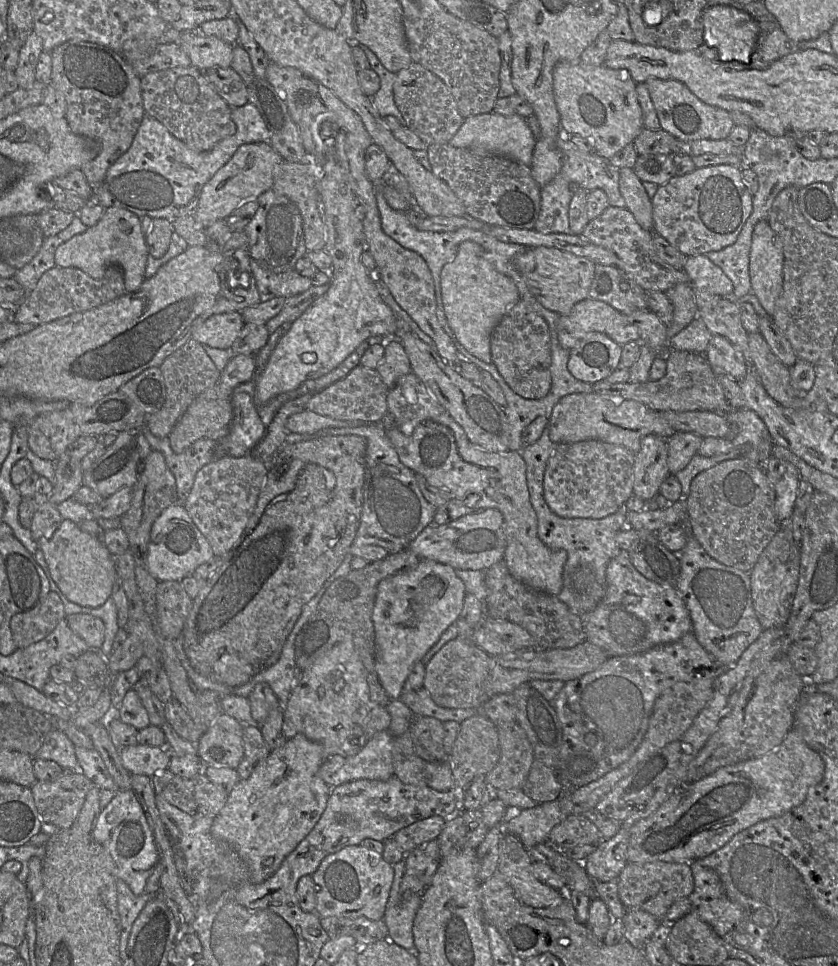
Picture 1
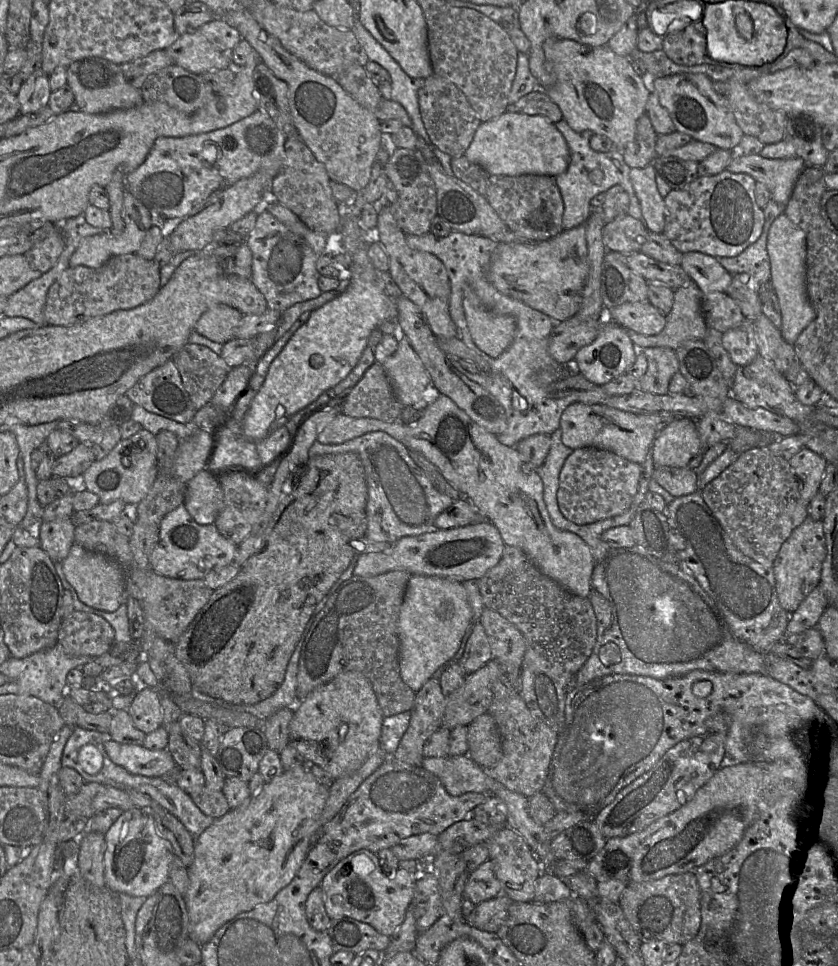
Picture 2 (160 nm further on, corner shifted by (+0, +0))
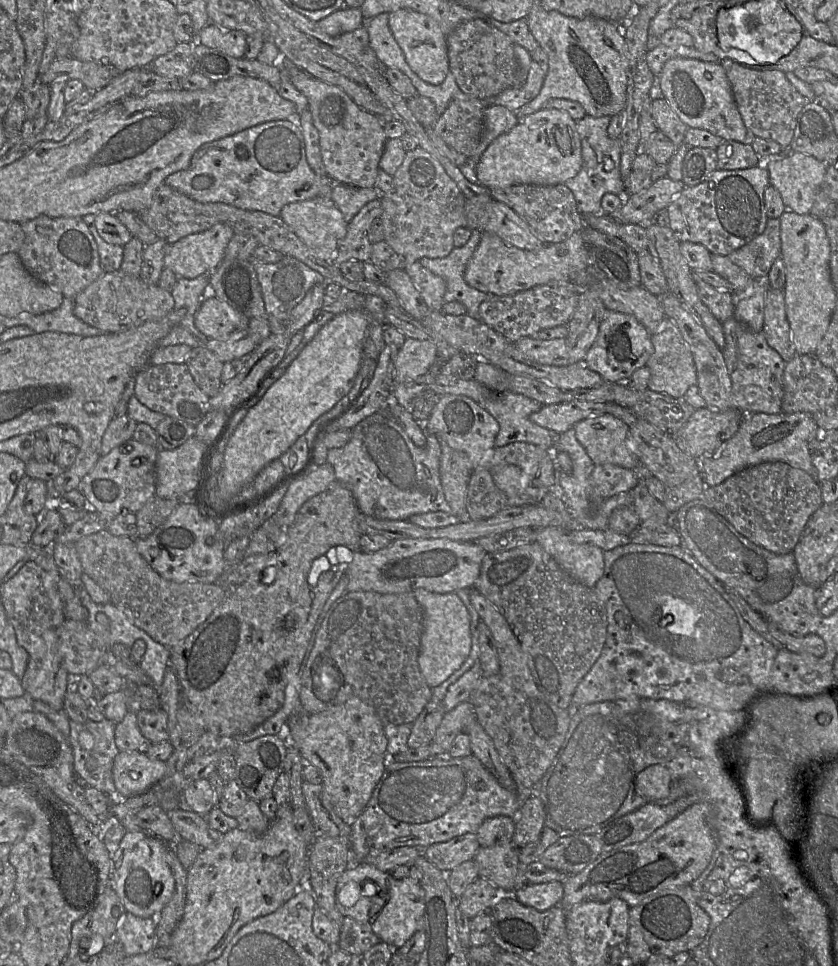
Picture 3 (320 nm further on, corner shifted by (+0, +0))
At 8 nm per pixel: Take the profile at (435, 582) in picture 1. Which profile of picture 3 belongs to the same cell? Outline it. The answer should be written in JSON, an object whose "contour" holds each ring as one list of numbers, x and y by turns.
{"contour":[[417,588,413,594,423,610,418,664,427,684,433,689,456,672,470,653,470,614,456,592,440,594]]}

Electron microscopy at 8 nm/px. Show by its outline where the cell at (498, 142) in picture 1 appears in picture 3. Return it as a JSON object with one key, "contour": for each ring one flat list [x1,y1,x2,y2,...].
{"contour":[[542,109,519,120,509,132,497,137,475,165,478,183,503,189,518,184,564,184,582,167,582,146,576,121,566,112]]}

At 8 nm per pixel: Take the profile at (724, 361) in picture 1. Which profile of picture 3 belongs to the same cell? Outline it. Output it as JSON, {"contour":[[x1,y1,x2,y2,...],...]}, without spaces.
{"contour":[[754,279,741,295,735,295,734,317,753,331,762,331,765,302,769,290,770,287,765,279]]}

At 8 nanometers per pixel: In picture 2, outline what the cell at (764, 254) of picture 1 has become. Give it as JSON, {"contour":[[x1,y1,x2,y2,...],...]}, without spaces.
{"contour":[[783,212,773,221,767,239,770,258,770,282,777,294,781,316,781,333,785,340,794,345,802,331,815,319,806,289,806,235]]}

